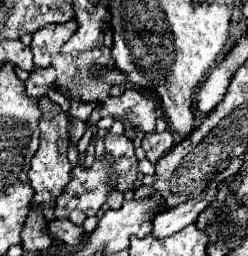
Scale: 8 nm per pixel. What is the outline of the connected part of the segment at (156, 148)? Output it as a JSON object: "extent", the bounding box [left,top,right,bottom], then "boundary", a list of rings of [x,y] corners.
{"extent":[141,129,173,163],"boundary":[[[169,129],[163,133],[149,133],[143,137],[141,147],[145,149],[147,159],[151,163],[157,163],[157,159],[161,159],[173,147],[173,133]]]}

